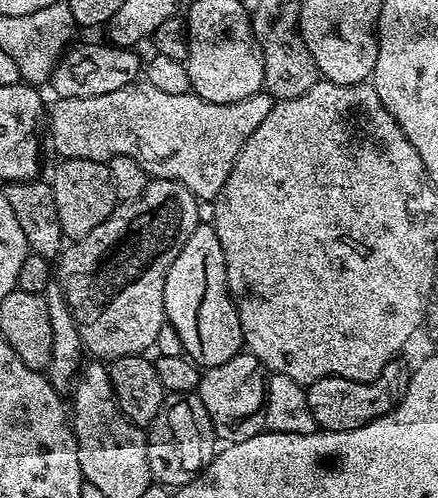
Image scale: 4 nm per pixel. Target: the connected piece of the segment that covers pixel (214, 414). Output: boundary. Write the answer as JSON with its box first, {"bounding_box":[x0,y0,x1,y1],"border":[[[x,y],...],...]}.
{"bounding_box":[196,352,268,443],"border":[[[247,352],[238,353],[228,362],[203,371],[196,394],[204,402],[214,435],[221,443],[246,441],[263,431],[266,421],[267,379],[268,374],[261,362]]]}

